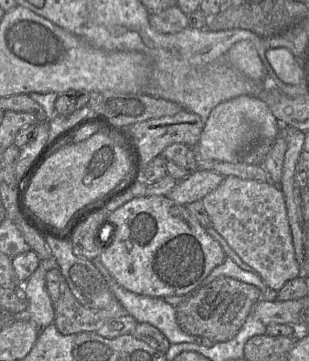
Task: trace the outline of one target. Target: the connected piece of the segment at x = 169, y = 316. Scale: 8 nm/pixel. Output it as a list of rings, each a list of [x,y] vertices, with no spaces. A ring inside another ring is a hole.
[[[99,257],[92,260],[92,263],[100,271],[114,297],[138,323],[148,323],[156,327],[170,344],[200,342],[202,337],[187,334],[179,327],[176,307],[162,298],[138,295],[123,288],[113,279]]]

